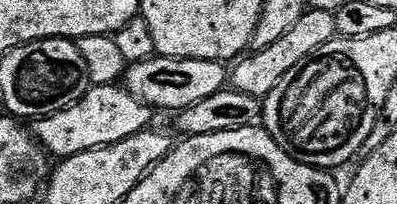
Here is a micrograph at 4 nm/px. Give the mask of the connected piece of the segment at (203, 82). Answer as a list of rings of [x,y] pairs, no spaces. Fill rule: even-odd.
[[[153,56],[143,60],[143,62],[133,63],[134,86],[132,85],[132,93],[139,102],[153,108],[155,111],[175,110],[175,112],[181,112],[187,110],[192,104],[200,104],[200,100],[208,100],[208,96],[216,96],[216,92],[227,89],[228,70],[226,69],[227,67],[223,63],[213,62],[212,60]]]

